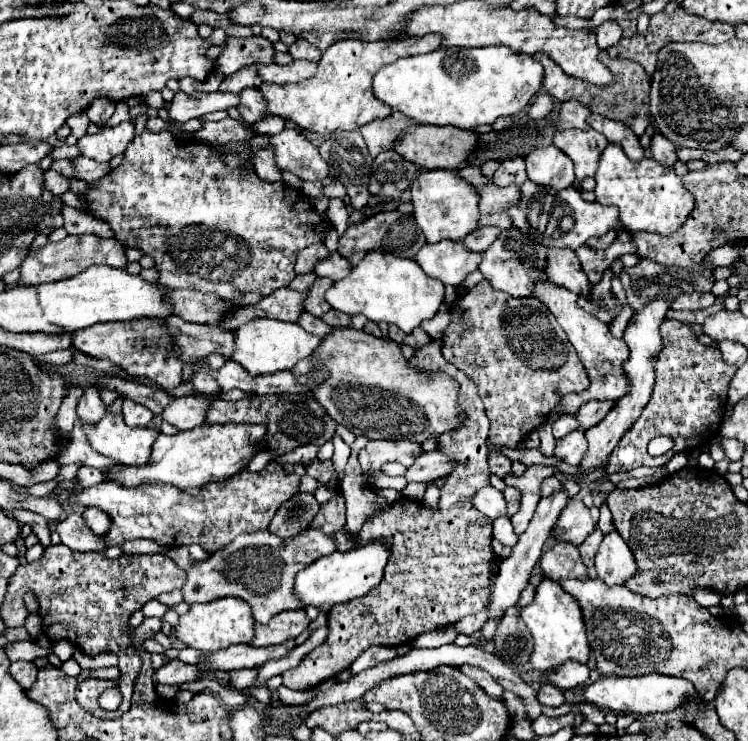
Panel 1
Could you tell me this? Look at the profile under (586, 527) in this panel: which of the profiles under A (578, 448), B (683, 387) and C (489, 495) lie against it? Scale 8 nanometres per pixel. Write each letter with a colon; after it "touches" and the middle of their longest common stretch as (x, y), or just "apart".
A: apart
B: apart
C: apart

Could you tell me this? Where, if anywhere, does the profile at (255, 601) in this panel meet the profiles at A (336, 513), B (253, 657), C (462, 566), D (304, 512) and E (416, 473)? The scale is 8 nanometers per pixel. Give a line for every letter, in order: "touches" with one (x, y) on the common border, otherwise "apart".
A: touches (320, 531)
B: apart
C: touches (335, 542)
D: touches (287, 537)
E: apart

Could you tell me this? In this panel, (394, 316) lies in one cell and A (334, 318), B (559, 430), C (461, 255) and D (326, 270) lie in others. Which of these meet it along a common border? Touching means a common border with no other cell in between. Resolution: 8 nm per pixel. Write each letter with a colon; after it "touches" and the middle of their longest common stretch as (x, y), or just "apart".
A: touches (342, 312)
B: apart
C: touches (428, 274)
D: touches (346, 276)

